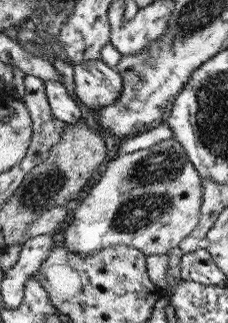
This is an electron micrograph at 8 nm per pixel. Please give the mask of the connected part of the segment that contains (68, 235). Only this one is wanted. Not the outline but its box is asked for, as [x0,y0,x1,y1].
[63,137,203,256]

